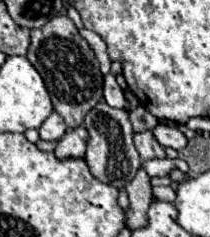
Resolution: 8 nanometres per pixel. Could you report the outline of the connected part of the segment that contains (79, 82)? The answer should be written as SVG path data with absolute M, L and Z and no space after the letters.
M55 16L43 28L31 30L31 46L27 50L29 62L41 74L55 112L65 120L67 128L83 124L85 114L103 98L103 74L89 44L79 36L75 24L67 16Z

